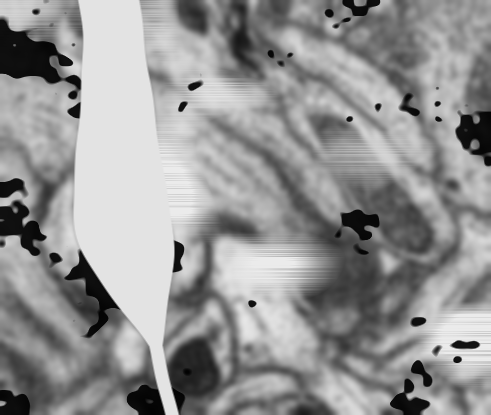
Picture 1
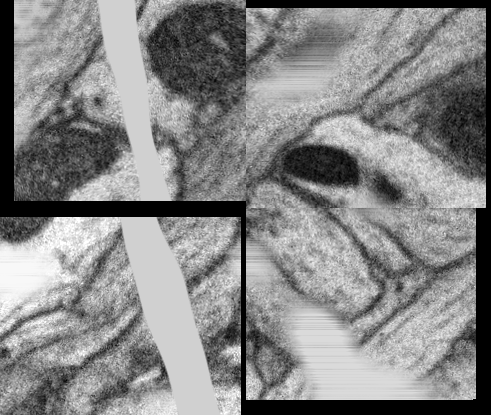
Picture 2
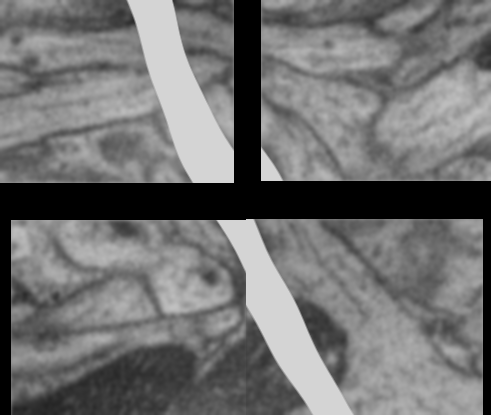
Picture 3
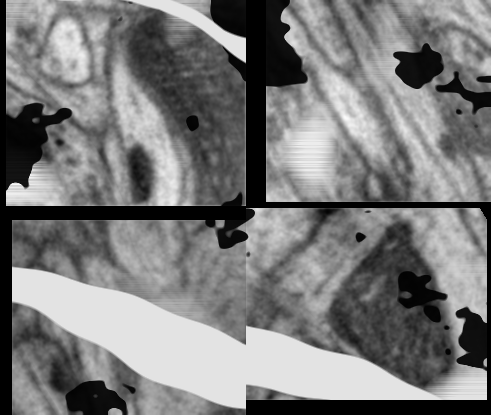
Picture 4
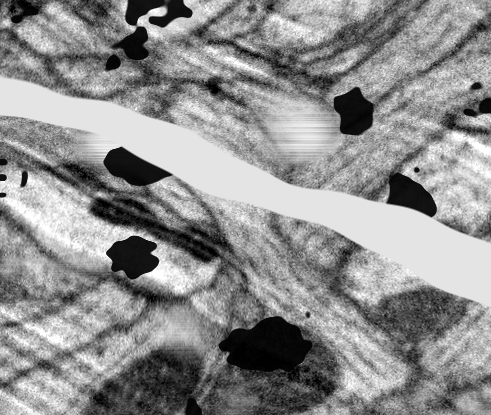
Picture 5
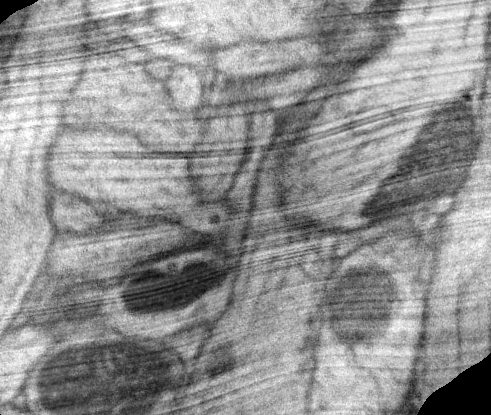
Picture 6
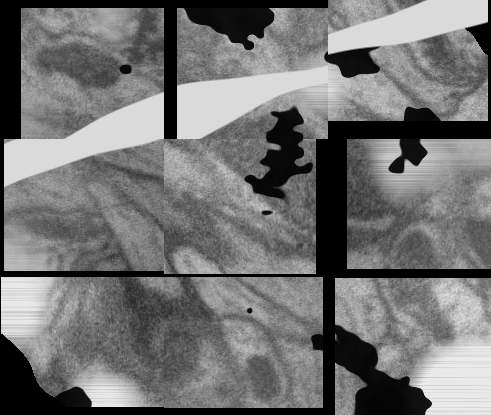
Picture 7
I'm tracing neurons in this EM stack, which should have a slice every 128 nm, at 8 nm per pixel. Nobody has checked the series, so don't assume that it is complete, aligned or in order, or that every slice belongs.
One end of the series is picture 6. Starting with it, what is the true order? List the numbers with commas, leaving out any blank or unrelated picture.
6, 2, 5, 3, 4, 7, 1

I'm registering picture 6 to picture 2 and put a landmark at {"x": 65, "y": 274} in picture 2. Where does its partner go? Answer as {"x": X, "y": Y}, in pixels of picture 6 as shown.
{"x": 371, "y": 106}

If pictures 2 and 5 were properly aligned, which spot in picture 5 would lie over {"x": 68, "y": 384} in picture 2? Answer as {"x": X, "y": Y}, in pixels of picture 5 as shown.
{"x": 434, "y": 59}

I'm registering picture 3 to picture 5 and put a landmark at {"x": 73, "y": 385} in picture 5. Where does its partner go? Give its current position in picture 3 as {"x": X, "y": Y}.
{"x": 70, "y": 371}

